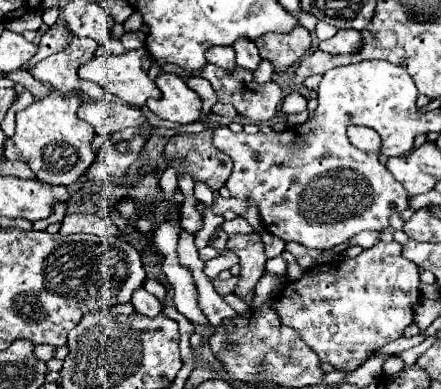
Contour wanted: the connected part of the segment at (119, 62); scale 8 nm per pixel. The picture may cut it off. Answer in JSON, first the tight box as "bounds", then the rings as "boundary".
{"bounds":[79,48,161,108],"boundary":[[[137,48],[137,50],[127,50],[119,56],[95,56],[87,64],[83,64],[83,68],[79,68],[79,78],[93,80],[99,86],[103,86],[111,96],[117,96],[123,102],[141,108],[147,98],[159,98],[161,96],[157,84],[141,68],[141,60],[145,58],[145,54],[147,54],[145,48]]]}

